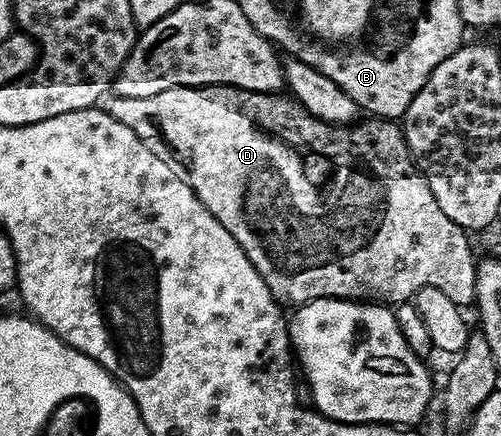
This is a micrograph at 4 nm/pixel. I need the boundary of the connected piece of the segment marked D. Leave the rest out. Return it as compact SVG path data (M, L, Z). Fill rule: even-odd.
M180 86L167 88L167 92L155 92L155 96L123 96L110 97L107 109L119 124L127 124L139 140L143 140L159 156L159 160L167 160L178 171L189 187L199 196L199 200L235 236L239 248L247 252L247 260L263 276L271 296L282 307L296 308L311 300L320 298L347 298L355 302L374 302L377 304L400 304L408 302L413 295L423 288L439 288L450 300L462 308L472 307L475 302L475 272L478 259L473 258L473 250L469 247L470 235L451 216L439 208L439 200L431 192L427 180L417 169L409 145L405 142L404 129L396 121L366 117L366 122L356 124L334 124L311 116L292 97L284 93L260 94L250 90L240 90L234 86Z

